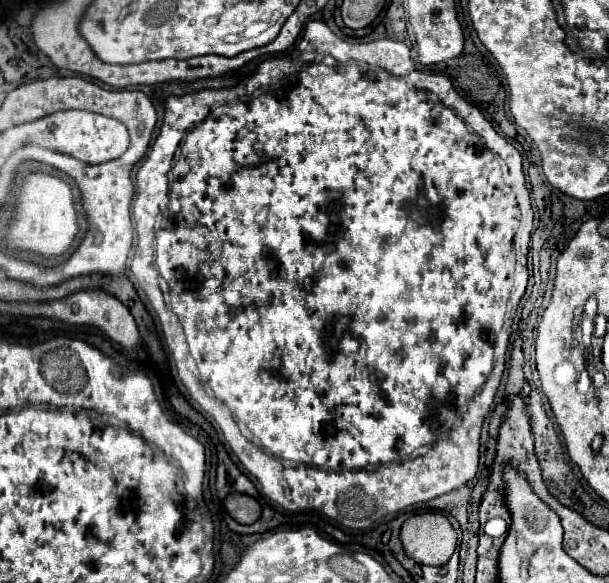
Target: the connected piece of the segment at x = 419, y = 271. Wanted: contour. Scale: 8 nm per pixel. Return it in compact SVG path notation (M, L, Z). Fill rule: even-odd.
M308 21L308 23L306 23L306 27L304 27L304 33L302 33L302 39L300 39L300 41L298 41L298 45L296 45L296 47L294 47L294 51L292 51L292 53L290 53L290 55L288 55L288 57L280 57L280 59L268 59L268 61L264 61L264 63L262 63L262 65L260 65L260 67L258 67L258 71L256 71L256 73L254 73L254 75L252 75L252 77L248 77L248 79L244 79L244 83L240 83L240 85L236 85L236 87L232 87L232 89L220 89L220 91L214 91L214 89L204 89L204 91L196 91L196 93L188 93L188 95L184 95L184 97L174 97L174 95L172 95L172 97L168 97L168 99L166 99L166 115L164 115L164 123L162 123L162 127L160 127L160 133L158 133L158 137L156 137L156 141L154 141L154 143L152 143L152 147L150 147L150 151L148 151L148 157L146 157L146 159L144 159L144 163L142 163L142 165L140 165L140 169L138 169L138 171L136 171L136 197L134 197L134 203L132 203L132 215L134 215L134 221L136 221L136 231L138 231L138 245L136 245L136 253L134 253L134 259L132 259L132 265L136 265L136 269L134 269L134 267L132 267L132 265L130 265L130 269L132 269L132 273L134 273L134 277L136 277L136 279L138 279L138 283L140 283L140 287L142 287L142 289L144 289L144 293L146 293L146 295L148 295L148 299L150 299L150 303L152 303L152 307L154 307L154 311L156 311L156 313L158 313L158 315L164 315L164 313L166 313L166 305L164 305L164 299L162 299L162 291L160 291L160 287L158 287L158 271L160 271L160 275L162 275L162 277L164 277L164 279L166 279L166 281L168 281L168 285L170 285L170 297L172 297L172 309L174 309L174 313L176 313L176 317L178 317L178 319L180 319L180 323L182 323L182 327L184 327L184 333L180 333L180 337L178 337L178 333L176 333L176 331L174 331L174 333L170 333L170 327L166 327L166 323L174 323L174 325L176 325L176 317L174 317L174 315L172 315L172 319L162 319L162 323L164 323L164 325L162 325L162 327L164 327L164 337L166 337L166 341L184 341L184 337L182 337L182 335L186 335L186 341L188 341L188 347L190 347L190 353L192 353L192 357L194 357L194 359L196 359L196 363L198 363L198 371L200 371L200 379L202 379L202 383L204 383L204 385L206 385L206 387L210 387L210 389L212 389L212 391L214 391L214 395L216 395L216 397L218 397L218 399L220 399L220 401L216 401L216 399L214 399L214 397L210 397L210 395L208 395L208 393L206 393L206 391L204 391L204 387L202 387L202 383L200 383L200 381L198 381L198 379L196 379L196 377L194 377L194 375L192 375L192 373L190 373L190 371L188 371L188 369L186 369L186 365L178 365L178 373L180 373L180 377L182 377L182 381L184 381L184 385L186 385L186 389L188 389L188 393L190 393L190 395L192 395L192 397L194 397L194 399L196 399L196 401L198 401L198 403L200 403L200 407L202 407L202 409L204 409L204 411L206 411L206 413L210 413L210 415L212 415L212 417L214 417L214 419L216 419L216 423L218 423L218 425L220 425L220 427L222 427L222 431L224 431L224 437L226 437L226 441L228 441L228 443L230 443L230 447L232 447L232 451L234 451L234 453L236 453L236 457L238 457L238 459L240 459L240 463L242 463L242 467L244 467L244 469L246 469L246 471L248 471L248 473L252 473L252 475L254 475L254 477L256 477L256 479L258 479L258 481L260 481L260 485L262 485L262 493L264 493L264 495L266 495L266 497L268 497L268 499L270 499L270 501L274 501L274 503L278 503L278 505L280 505L280 507L282 507L282 509L286 509L286 511L288 511L288 513L298 513L298 511L302 511L302 509L312 509L312 511L322 511L322 513L324 513L324 515L328 515L328 517L330 517L330 519L334 519L334 521L338 521L338 523L340 523L340 525L344 525L344 527L352 527L352 529L366 529L366 527L370 527L370 525L372 525L372 523L376 523L376 521L380 521L380 519L382 519L382 517L386 517L386 515L390 515L390 513L398 513L398 511L402 511L402 509L406 509L406 507L410 507L410 505L414 505L414 503L426 503L426 501L430 501L430 499L434 499L434 497L438 497L438 495L442 495L442 493L448 493L448 491L452 491L452 489L458 489L458 487L462 487L462 485L466 485L466 483L470 483L470 481L472 481L472 479L474 479L474 475L476 475L476 471L478 471L478 457L480 457L480 453L478 453L478 449L480 449L480 429L482 429L482 417L484 417L484 415L486 415L486 413L488 413L488 409L490 409L490 405L492 405L492 393L496 393L496 389L498 389L498 385L500 385L500 377L502 377L502 371L504 371L504 349L506 349L506 345L508 345L508 341L500 341L500 345L504 345L504 347L500 347L500 349L496 349L496 357L494 357L494 341L496 341L496 335L498 335L498 333L500 333L500 329L502 329L502 323L504 323L504 315L506 315L506 301L508 301L508 295L510 295L510 289L512 289L512 279L514 279L514 265L516 265L516 257L514 257L514 249L512 249L512 239L514 239L514 233L516 233L516 231L518 231L518 225L520 225L520 219L522 219L522 229L528 229L528 231L532 231L532 207L530 207L530 193L528 193L528 189L526 189L526 187L524 187L524 173L522 173L522 155L520 155L520 153L518 153L518 151L516 151L516 149L514 149L514 147L512 147L512 145L510 145L510 143L508 143L508 141L504 141L504 137L500 137L500 135L498 135L498 133L496 133L496 131L494 131L494 127L492 127L492 125L490 125L490 123L488 123L488 121L486 121L486 117L484 117L484 115L482 115L482 113L480 113L480 111L478 111L478 109L476 109L476 107L474 107L474 105L470 105L470 103L466 103L466 101L464 101L464 99L462 99L462 97L460 97L460 95L458 95L458 93L456 93L456 91L454 91L454 87L452 87L452 81L450 81L450 79L448 79L448 77L444 77L444 75L418 75L418 73L416 73L416 77L414 77L414 65L412 65L412 59L410 59L410 49L408 49L408 47L406 47L406 45L404 45L404 43L400 43L400 41L392 41L392 39L380 39L380 41L372 41L372 43L346 43L346 41L342 41L342 39L340 39L340 37L336 37L336 35L334 35L334 33L332 33L332 31L330 31L330 29L328 29L328 25L326 25L326 23L322 23L322 21ZM250 93L254 93L254 95L252 95L252 99L250 99L250 101L248 101L248 103L240 103L240 99L242 99L242 97L248 97L248 95L250 95ZM220 101L224 101L224 103L228 103L228 105L218 105L218 107L212 107L212 111L210 111L210 105L212 105L212 103L220 103ZM188 129L192 129L192 131L190 131L190 133L188 133L188 135L186 135L186 139L184 139L184 143L182 143L182 153L180 153L180 159L178 159L178 161L176 161L176 165L174 165L174 169L172 169L172 161L174 161L174 153L176 153L176 149L178 149L178 145L180 145L180 139L182 139L182 137L184 137L184 133L186 133L186 131L188 131ZM494 155L498 155L498 157L502 157L502 159L504 159L504 161L506 161L506 165L508 165L508 181L506 181L506 183L508 183L508 185L510 185L510 187L512 187L512 189L514 189L514 193L512 193L512 189L510 189L510 187L508 187L508 185L506 185L506 183L504 183L504 179L502 179L502 171L500 171L500 163L498 163L498 159L496 159L496 157L494 157ZM170 169L172 169L172 185L170 185L170 205L168 205L168 171L170 171ZM438 203L440 203L440 205L442 205L442 211L440 211L440 213L438 213L438 215L440 215L440 217L436 217L436 219L434 219L434 217L432 217L432 211L430 211L430 213L426 213L426 211L428 211L428 209L426 209L426 207L424 207L424 205L430 205L430 207L432 207L432 205L438 205ZM164 211L166 211L166 219L168 219L168 225L166 225L166 227L164 227L164 229L160 229L160 227L162 227L162 217L164 217ZM154 237L156 237L156 267L158 267L158 271L156 271L156 267L152 267L152 255L154 255ZM482 385L484 385L484 389L486 389L486 391L484 391L484 393L480 393L480 395L482 395L482 397L480 397L480 395L476 395L476 393L478 393L478 391L480 391L480 387L482 387ZM452 389L460 389L460 391L468 391L468 393L470 393L470 397L468 397L468 401L470 401L470 399L472 399L472 397L474 397L474 395L476 395L476 397L474 397L474 399L472 399L472 401L470 401L470 405L468 405L468 411L466 411L466 413L464 413L464 415L462 415L462 423L460 423L460 425L458 425L458 427L456 427L456 429L452 429L452 431L450 431L450 433L448 433L448 437L444 437L444 439L440 439L440 441L438 441L438 443L436 443L436 445L432 445L432 443L434 443L434 441L436 441L436 425L446 425L446 423L452 423L452 421L450 421L450 417L452 417L452 413L456 413L456 405L454 405L454 401L452 401ZM230 411L232 411L232 413L234 413L234 415L236 415L236 419L238 419L238 421L242 421L242 423L246 423L246 425L248 425L248 429L250 429L250 431L252 431L252 433L254 433L254 435L256 435L256 437L258 437L258 439L260 439L260 443L262 443L262 445L264 445L264 449L268 449L268 451L270 451L270 453L272 453L272 455L268 455L268 453L264 453L264 451L262 451L262 449L260 449L260 447L256 447L256 445L254 445L254 443L252 443L252 441L248 441L248 439L246 439L246 437L242 437L242 433L240 433L240 429L238 429L238 425L236 425L236 419L234 419L234 417L232 417L232 413L230 413ZM428 445L432 445L432 447L430 447L430 451L428 451L428 453L426 453L426 455L422 455L422 457L416 457L416 459L406 459L406 457L410 457L410 455L412 455L412 453L416 453L416 451L418 451L418 449L422 449L422 447L428 447ZM276 457L278 457L278 459L282 459L282 461L296 461L296 463L304 463L304 465L316 465L316 467L322 467L322 469L334 469L334 471L312 471L312 473L310 473L310 477L306 477L306 483L304 483L304 485L302 485L302 483L300 483L300 481L298 481L298 485L300 485L300 487L298 487L298 485L296 485L296 489L294 489L294 491L292 491L292 489L290 489L290 501L286 501L286 491L284 491L284 467L282 467L282 463L280 463L280 461L278 461L278 459L276 459ZM398 459L404 459L404 461L400 461L400 463L392 463L392 465L388 465L388 467L378 467L378 469L374 469L374 471L368 471L368 469L366 469L366 467L372 467L372 465L382 465L382 463L390 463L390 461L398 461ZM338 469L358 469L358 471L350 471L350 473L336 473L336 471L338 471Z

